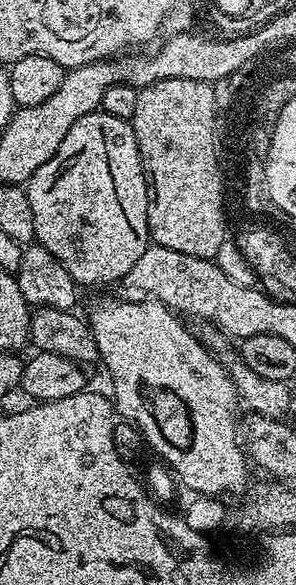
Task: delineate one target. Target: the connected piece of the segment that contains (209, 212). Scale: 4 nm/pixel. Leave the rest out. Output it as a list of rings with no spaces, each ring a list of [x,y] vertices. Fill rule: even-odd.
[[[168,78],[139,91],[132,121],[150,189],[151,241],[205,260],[217,257],[220,246],[228,238],[222,229],[218,169],[211,143],[211,125],[218,122],[218,116],[214,84],[192,78]]]

